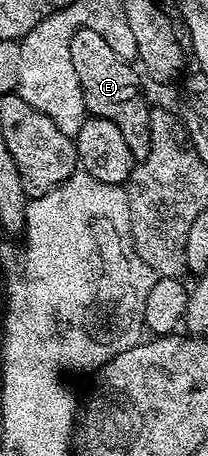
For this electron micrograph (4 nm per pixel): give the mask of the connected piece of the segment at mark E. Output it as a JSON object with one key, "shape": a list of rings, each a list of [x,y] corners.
{"shape":[[[81,28],[72,38],[72,66],[76,69],[76,78],[80,78],[80,90],[84,94],[86,111],[90,116],[108,118],[120,129],[120,134],[128,142],[128,150],[132,150],[135,161],[141,162],[148,158],[150,149],[150,109],[142,97],[142,88],[138,85],[138,76],[134,73],[135,65],[122,60],[96,34],[96,30]]]}

